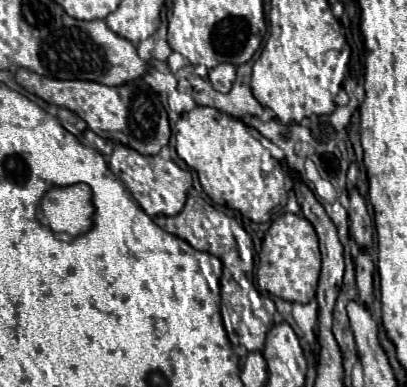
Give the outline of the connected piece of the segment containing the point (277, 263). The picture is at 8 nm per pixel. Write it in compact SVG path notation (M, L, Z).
M289 212L273 220L259 252L259 268L257 268L259 288L287 302L311 302L317 292L319 272L321 272L321 254L317 234L311 222Z

